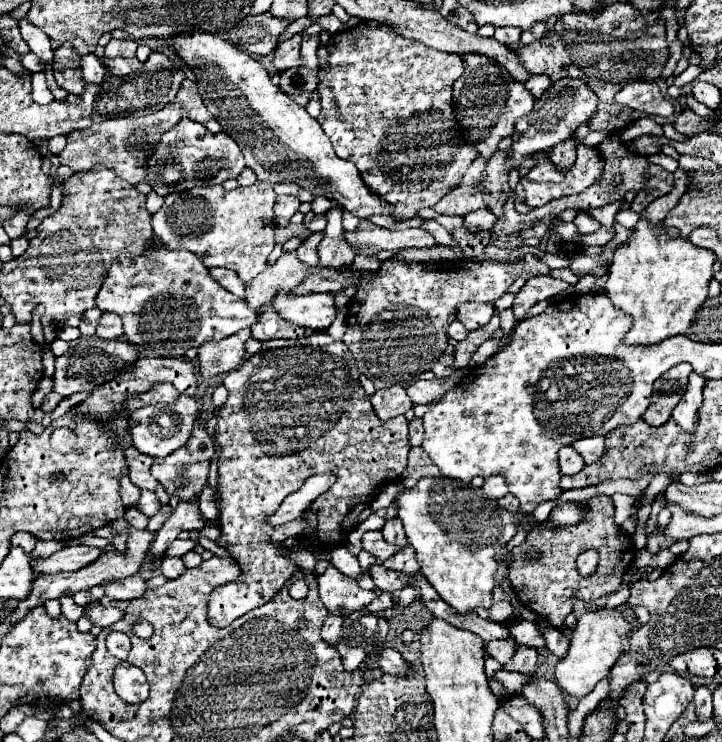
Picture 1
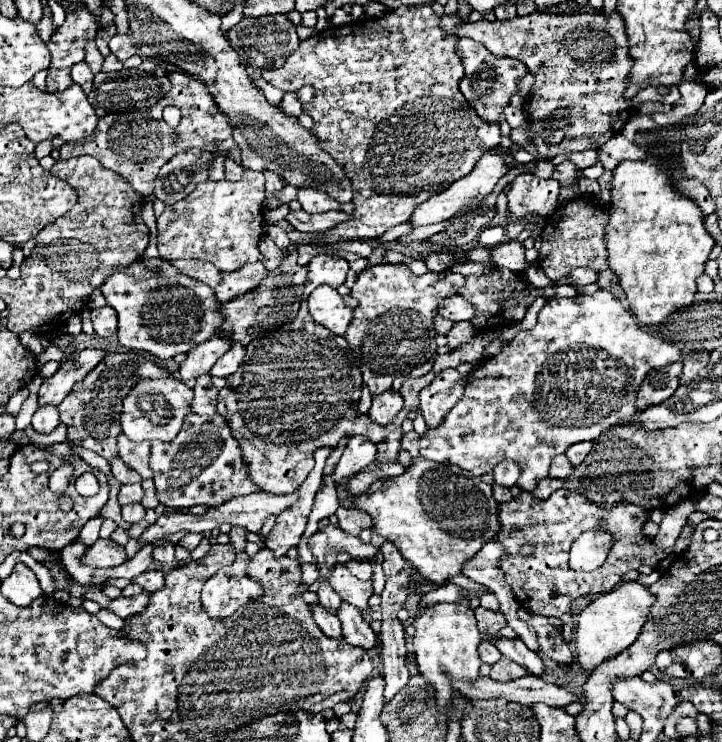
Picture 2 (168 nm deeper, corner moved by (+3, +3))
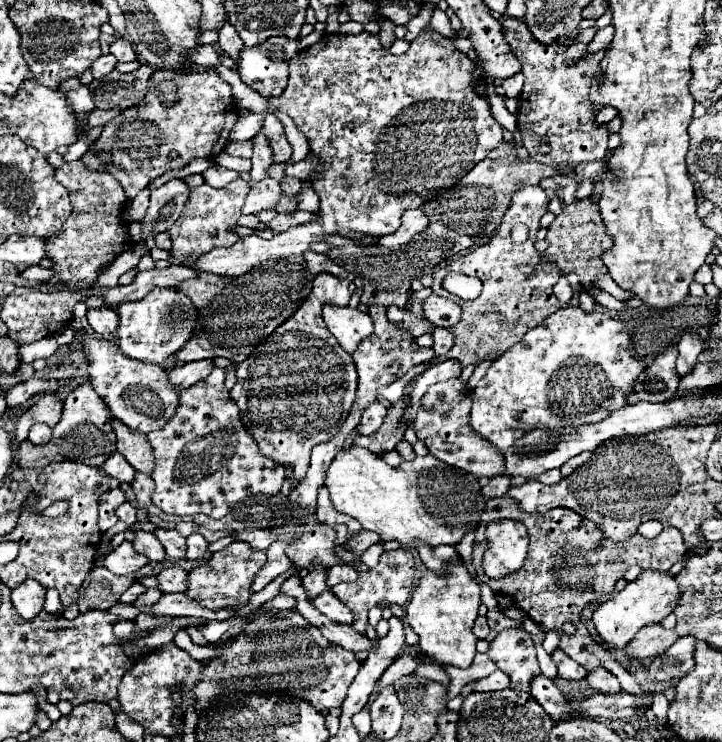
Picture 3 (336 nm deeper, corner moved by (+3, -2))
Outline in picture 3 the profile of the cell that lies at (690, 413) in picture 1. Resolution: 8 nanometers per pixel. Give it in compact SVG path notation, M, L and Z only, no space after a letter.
M684 335L678 343L678 359L676 359L676 371L680 373L680 377L684 377L686 373L690 373L694 369L694 365L698 363L698 355L702 353L702 341L698 339L698 335Z

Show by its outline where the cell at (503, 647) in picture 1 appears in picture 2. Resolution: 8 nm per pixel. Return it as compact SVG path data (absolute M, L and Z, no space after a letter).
M480 642L480 646L478 646L478 654L480 654L480 660L482 662L486 662L486 664L496 664L500 658L502 658L502 654L500 654L500 650L492 644L492 642Z

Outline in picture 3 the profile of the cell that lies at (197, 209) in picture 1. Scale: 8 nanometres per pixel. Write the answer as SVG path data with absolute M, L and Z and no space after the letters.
M236 179L234 183L230 183L222 189L210 187L206 183L190 189L190 199L184 205L180 219L168 231L168 235L172 239L168 263L192 267L192 263L196 263L196 259L200 259L200 255L206 255L208 251L212 251L216 247L234 245L240 239L240 235L234 229L238 227L238 217L242 215L242 207L244 207L248 193L250 193L250 185L244 179Z

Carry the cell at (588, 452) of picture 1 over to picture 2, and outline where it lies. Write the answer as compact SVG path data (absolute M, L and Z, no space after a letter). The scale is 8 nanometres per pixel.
M578 442L578 444L572 444L564 454L572 462L572 466L578 466L582 464L582 460L588 456L590 450L592 450L592 442Z

